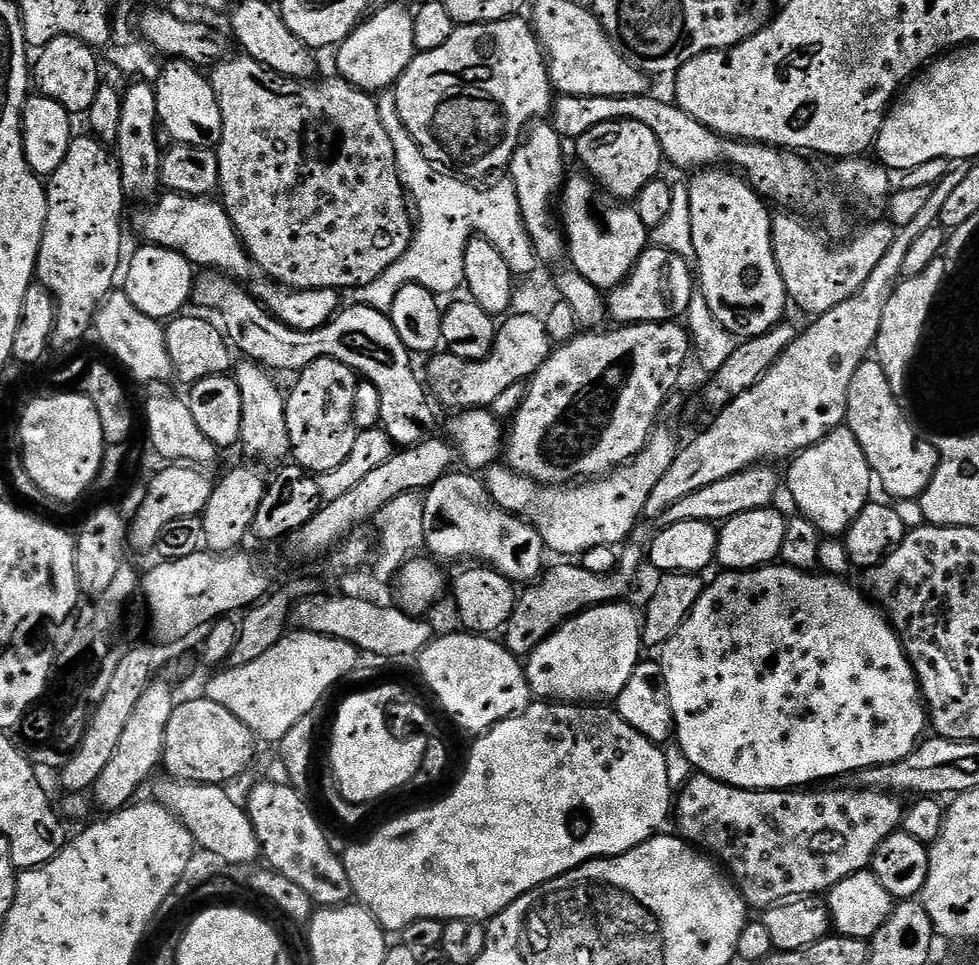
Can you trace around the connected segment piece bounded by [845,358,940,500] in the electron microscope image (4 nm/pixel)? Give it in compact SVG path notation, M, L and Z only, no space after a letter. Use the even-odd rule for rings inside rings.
M874 358L864 360L850 382L845 421L863 448L872 471L880 475L888 496L894 500L914 500L928 488L940 461L940 452L931 441L917 434L897 400L885 368Z

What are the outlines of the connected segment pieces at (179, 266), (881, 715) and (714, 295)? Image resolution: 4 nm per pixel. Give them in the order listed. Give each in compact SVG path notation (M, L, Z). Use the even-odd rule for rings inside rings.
M156 245L142 246L133 254L129 264L127 261L124 272L126 280L124 284L122 282L123 289L130 298L130 302L148 317L159 320L171 319L191 299L192 286L196 279L194 266L180 252Z
M773 562L763 568L750 568L742 572L725 571L716 581L705 587L696 605L681 626L666 641L658 656L664 671L666 690L674 725L674 740L697 773L720 780L735 788L748 788L752 792L778 792L800 790L812 786L815 780L839 778L847 772L882 766L906 758L921 743L926 732L926 705L920 694L920 684L904 653L900 635L892 629L887 616L861 589L847 584L847 579L817 574L803 568L790 568L783 562Z
M713 166L707 170L700 170L695 173L693 180L687 181L688 193L690 194L690 214L692 215L692 237L694 238L694 257L695 267L698 269L698 292L706 298L706 302L710 306L710 312L714 314L714 318L718 318L718 322L726 330L730 330L738 338L747 338L757 336L758 334L766 334L777 324L785 319L784 307L789 307L788 291L784 288L782 282L782 274L778 270L778 262L776 261L776 250L774 247L774 232L772 236L772 216L768 213L769 205L754 191L752 185L739 171L725 170L720 166Z

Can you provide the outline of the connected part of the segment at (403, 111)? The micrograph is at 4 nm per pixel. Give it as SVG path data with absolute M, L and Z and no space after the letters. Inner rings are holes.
M520 19L461 24L438 50L413 56L410 66L406 66L396 81L394 95L398 114L431 164L451 170L469 181L479 181L479 176L488 176L499 168L500 171L507 169L529 125L549 115L554 103L549 62L533 25L527 19Z

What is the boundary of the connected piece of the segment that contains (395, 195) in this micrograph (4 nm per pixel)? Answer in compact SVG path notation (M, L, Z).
M236 54L225 58L211 69L210 79L214 98L218 98L218 110L222 110L222 138L215 149L220 171L219 195L234 230L240 235L248 257L253 265L260 268L265 277L275 281L289 290L303 290L305 288L334 288L337 290L355 290L374 282L412 244L414 231L414 216L410 211L410 197L404 190L404 183L400 181L398 166L394 158L394 142L390 142L390 134L386 134L386 126L382 126L380 106L377 97L370 92L356 88L346 82L338 74L331 74L325 80L317 79L315 82L295 80L289 76L278 74L258 62L254 58L243 54Z

